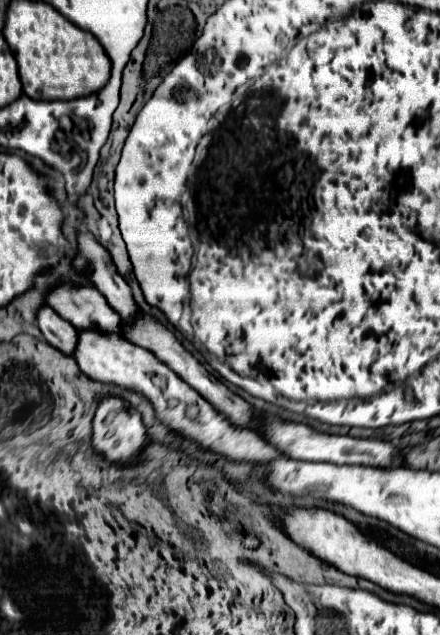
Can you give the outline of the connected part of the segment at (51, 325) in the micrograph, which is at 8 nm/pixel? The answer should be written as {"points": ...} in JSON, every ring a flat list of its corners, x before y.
{"points":[[43,306,41,314,37,314,37,326,53,348,61,350,67,356,75,354,79,332,69,322,65,322,59,314,55,314,55,310]]}

